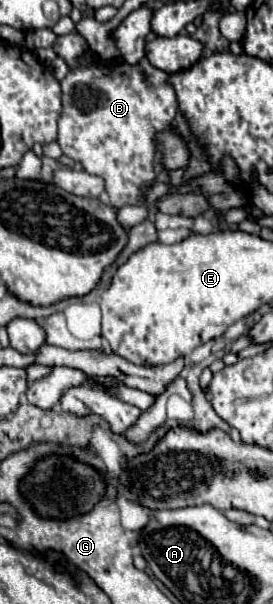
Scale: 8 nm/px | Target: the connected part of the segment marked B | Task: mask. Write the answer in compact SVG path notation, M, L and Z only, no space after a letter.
M71 32L67 36L57 36L53 50L69 66L67 76L61 80L63 110L57 120L59 124L57 144L61 146L63 154L79 162L87 174L95 174L105 180L109 204L113 208L121 208L127 204L143 204L141 202L143 192L155 182L153 136L157 130L165 130L165 126L173 122L177 106L179 106L175 88L169 84L171 74L151 66L147 58L141 58L135 66L127 64L123 58L101 60L93 56L87 40L77 32Z

